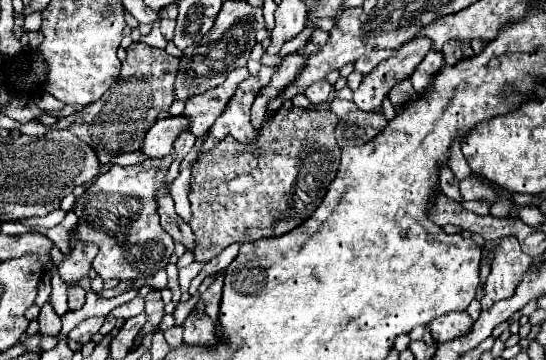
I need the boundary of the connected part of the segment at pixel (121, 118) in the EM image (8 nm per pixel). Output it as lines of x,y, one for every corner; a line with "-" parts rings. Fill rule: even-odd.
131,43
127,47
127,59
123,61
121,75
117,77
113,87
109,87
109,91
101,95
99,101
95,101
93,105
87,105
79,113
61,117
55,125
43,125
33,119
21,125
19,131
25,135
43,135
57,129
73,131
73,135
77,135
79,139
83,139
93,147
93,151
103,163
107,163
111,155
137,151
143,143
145,133
157,121
159,113
167,111
175,101
177,65
179,65
179,59
165,53
163,49
149,47
145,43

